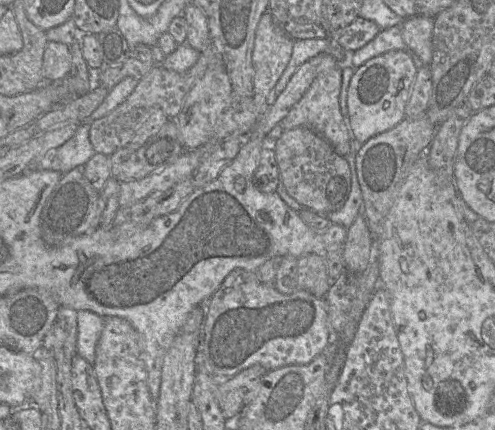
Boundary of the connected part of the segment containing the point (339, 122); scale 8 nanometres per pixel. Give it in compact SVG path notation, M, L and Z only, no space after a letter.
M339 65L321 71L303 97L281 121L281 125L284 130L300 126L313 129L323 136L339 155L344 157L350 151L350 136L340 109L341 83L342 68Z

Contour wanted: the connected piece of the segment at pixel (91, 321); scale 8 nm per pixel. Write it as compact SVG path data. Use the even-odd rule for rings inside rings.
M89 310L77 311L77 354L92 363L98 340L104 327L104 318Z

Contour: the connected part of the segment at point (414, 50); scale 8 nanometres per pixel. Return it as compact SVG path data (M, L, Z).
M413 16L401 23L402 37L411 55L430 66L433 57L432 36L435 18Z

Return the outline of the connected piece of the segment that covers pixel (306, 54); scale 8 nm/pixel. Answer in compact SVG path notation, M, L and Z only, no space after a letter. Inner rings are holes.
M330 38L298 39L294 41L294 47L290 61L269 96L271 106L279 94L285 89L291 77L298 68L309 59L320 53L337 50L334 40Z

